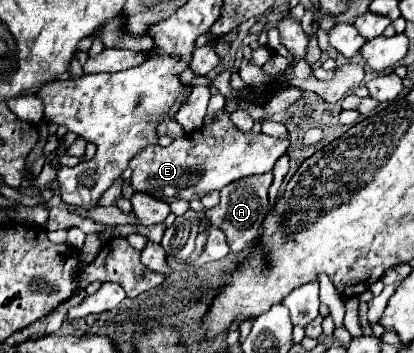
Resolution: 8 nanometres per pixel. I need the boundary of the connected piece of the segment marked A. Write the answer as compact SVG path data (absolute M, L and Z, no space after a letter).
M265 172L261 176L247 176L245 180L237 180L233 184L227 184L221 190L221 202L207 210L207 218L211 220L213 226L221 228L227 236L227 244L231 252L243 252L251 246L255 236L259 236L259 228L263 224L263 218L269 212L269 202L267 202L267 190L273 182L273 172Z

